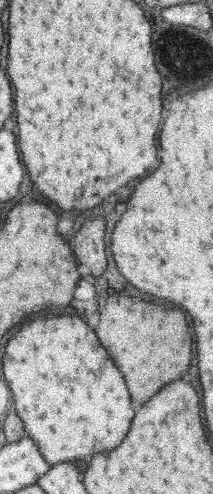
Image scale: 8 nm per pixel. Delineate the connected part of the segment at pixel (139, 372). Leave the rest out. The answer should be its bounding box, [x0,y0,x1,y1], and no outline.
[96,296,192,408]

